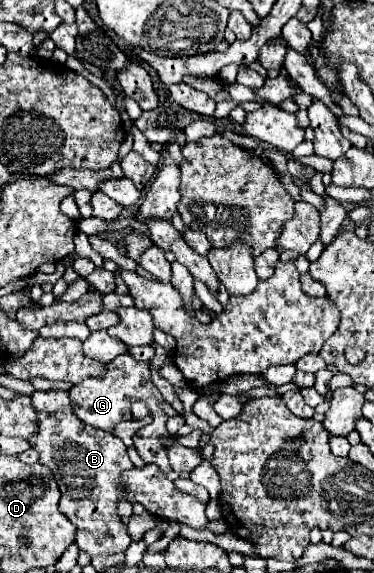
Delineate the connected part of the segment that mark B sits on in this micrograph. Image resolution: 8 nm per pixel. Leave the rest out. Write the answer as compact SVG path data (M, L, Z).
M35 390L31 404L37 410L37 436L29 442L39 452L39 464L47 466L61 490L59 512L77 526L77 546L89 556L119 554L133 542L127 526L117 514L117 504L125 498L121 472L135 468L127 456L127 446L111 432L87 426L77 420L69 404L67 390Z

